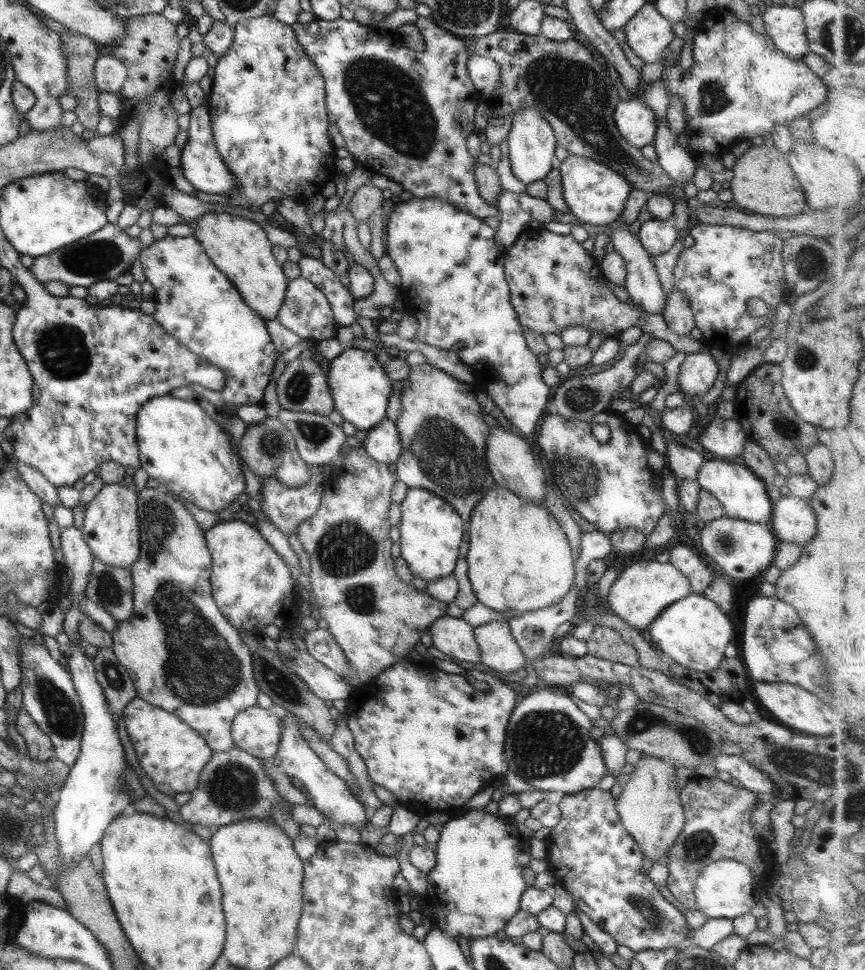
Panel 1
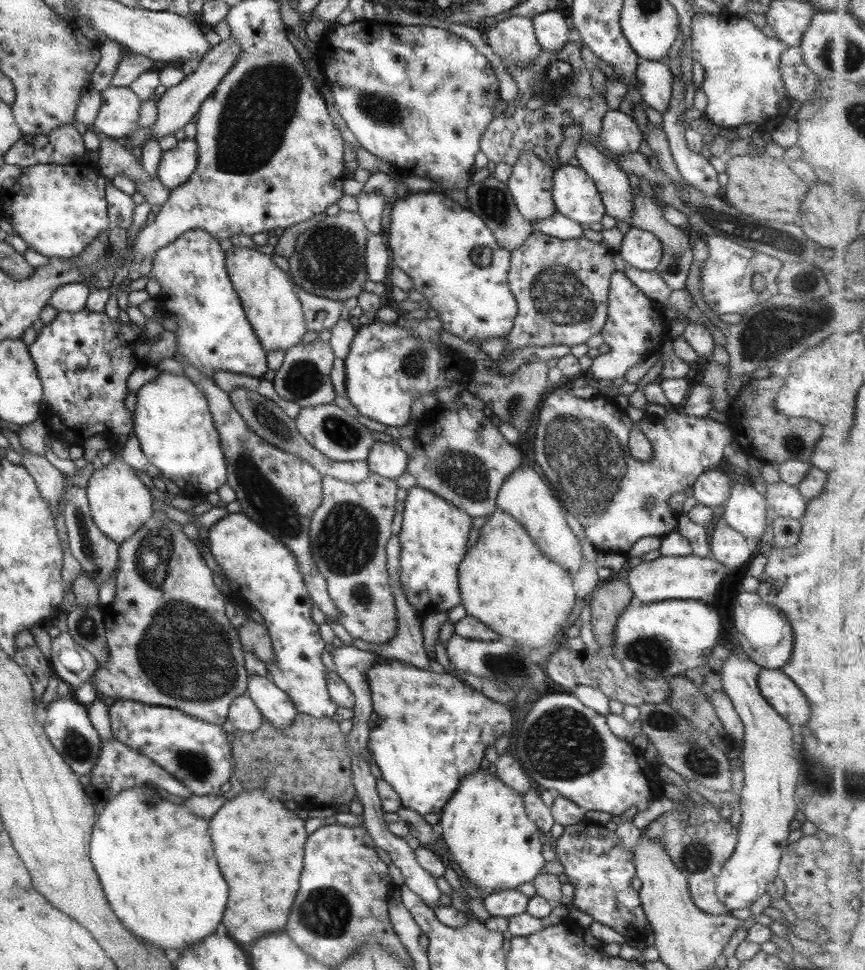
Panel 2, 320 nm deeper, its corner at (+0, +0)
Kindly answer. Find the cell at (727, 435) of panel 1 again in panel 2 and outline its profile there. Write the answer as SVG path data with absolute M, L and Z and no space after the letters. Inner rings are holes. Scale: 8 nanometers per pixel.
M560 385L542 397L530 440L533 442L533 460L539 466L541 475L560 506L581 525L583 535L591 542L593 549L597 552L611 550L624 555L640 538L661 538L677 530L678 514L667 506L667 499L677 492L683 493L685 486L691 486L702 472L717 467L723 458L723 448L731 441L730 427L708 416L699 418L668 410L660 419L645 415L641 421L631 422L624 409L618 408L606 396L597 394L588 399L577 398ZM631 425L637 425L651 444L652 455L647 460L635 460L629 452ZM651 497L654 500L647 500ZM647 502L652 502L651 510L645 508Z

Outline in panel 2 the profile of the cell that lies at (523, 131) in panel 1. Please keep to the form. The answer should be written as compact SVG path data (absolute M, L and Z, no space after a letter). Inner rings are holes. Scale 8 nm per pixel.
M522 152L517 162L513 163L512 171L506 183L513 197L516 209L525 220L543 220L556 212L552 201L552 176L553 169L549 169L532 152Z

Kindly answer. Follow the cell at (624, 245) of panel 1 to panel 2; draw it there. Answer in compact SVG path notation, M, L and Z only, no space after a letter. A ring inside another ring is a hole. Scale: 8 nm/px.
M578 142L574 155L579 163L578 168L593 181L605 214L612 216L616 222L623 220L630 224L632 193L625 173L604 155L602 149L589 143Z

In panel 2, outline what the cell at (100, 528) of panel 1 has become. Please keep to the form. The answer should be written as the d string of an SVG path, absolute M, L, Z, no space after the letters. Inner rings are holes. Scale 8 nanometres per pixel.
M111 458L105 465L96 463L86 482L86 497L92 522L102 535L117 544L133 536L152 516L149 490L137 477L137 470L121 458Z

